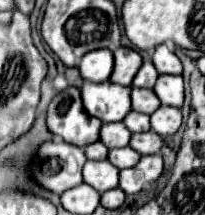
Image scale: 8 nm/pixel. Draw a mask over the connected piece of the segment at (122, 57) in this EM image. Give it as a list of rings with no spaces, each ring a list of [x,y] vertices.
[[[119,47],[113,55],[115,55],[115,69],[113,69],[111,81],[129,87],[135,73],[143,65],[143,57],[135,49],[129,49],[129,47]]]

